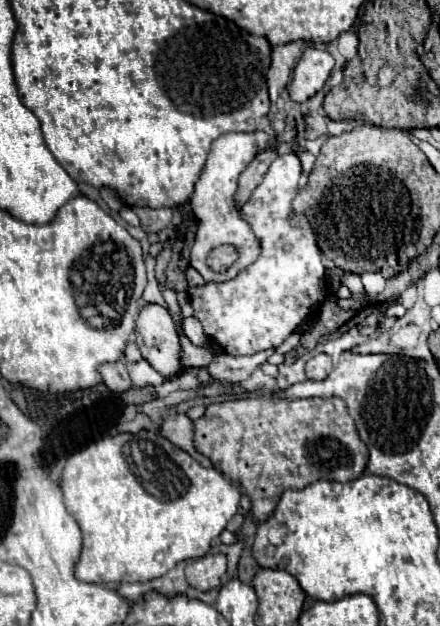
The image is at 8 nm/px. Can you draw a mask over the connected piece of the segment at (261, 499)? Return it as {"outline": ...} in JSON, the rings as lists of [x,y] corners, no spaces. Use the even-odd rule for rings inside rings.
{"outline":[[[247,397],[223,403],[207,405],[203,417],[193,423],[195,451],[205,455],[215,469],[225,477],[241,483],[243,491],[251,499],[251,517],[263,523],[275,509],[285,489],[303,489],[319,479],[349,481],[357,479],[367,465],[367,447],[359,439],[353,419],[347,413],[345,401],[337,397],[329,399],[275,399],[275,397]],[[319,435],[325,435],[325,447]]]}

